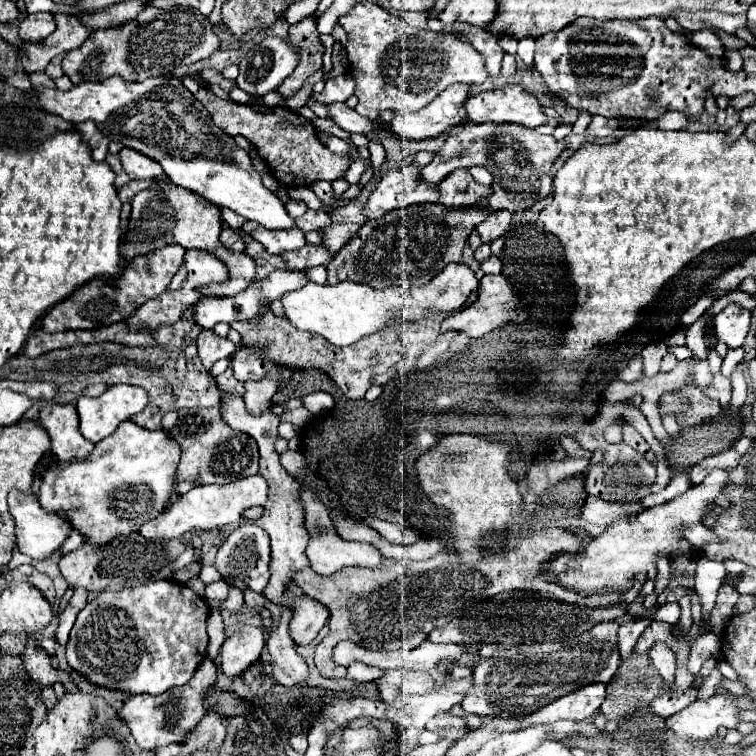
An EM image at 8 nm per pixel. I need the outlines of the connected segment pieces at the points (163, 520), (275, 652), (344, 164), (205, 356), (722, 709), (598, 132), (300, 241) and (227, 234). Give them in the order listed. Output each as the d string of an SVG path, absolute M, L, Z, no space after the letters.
M260 474L242 478L224 486L216 486L216 484L194 486L190 492L182 494L176 502L164 508L160 518L144 522L140 528L140 534L146 538L156 538L156 540L184 538L184 534L188 534L190 530L210 530L224 524L234 524L242 516L244 508L264 506L266 500L268 500L268 482Z
M282 606L282 620L280 626L270 634L268 638L268 652L270 652L270 666L272 676L278 680L278 684L296 690L304 686L308 680L308 664L302 660L302 656L294 648L294 640L288 634L288 622L292 618L292 610Z
M184 76L182 84L206 106L206 110L212 114L212 122L216 126L220 126L226 134L232 136L244 136L248 138L260 152L260 156L266 158L272 176L284 184L284 186L310 186L316 180L340 180L344 176L344 172L350 166L350 160L346 158L338 158L334 156L316 136L316 130L312 126L312 122L300 114L296 114L290 108L268 108L264 112L256 110L254 106L248 104L240 104L234 100L224 100L220 96L216 96L214 92L210 92L208 88L196 84L196 80L192 76Z
M202 330L196 346L198 346L198 356L208 372L216 360L228 358L236 350L236 346L228 338L218 338L214 330Z
M712 696L670 716L666 720L666 728L672 728L680 738L686 740L708 740L720 726L736 728L740 724L738 712L740 710L732 704L732 700L720 700L720 696Z
M594 116L586 132L588 132L590 136L600 136L600 138L604 138L604 136L610 136L618 126L620 126L620 122L618 122L618 120L614 120L614 118L610 120L610 118Z
M246 222L244 226L252 226L252 230L260 230L260 238L254 238L260 242L268 254L280 254L284 250L300 250L306 240L302 230L268 230L260 226L258 222Z
M226 226L220 234L220 242L224 242L232 252L242 252L242 230Z

